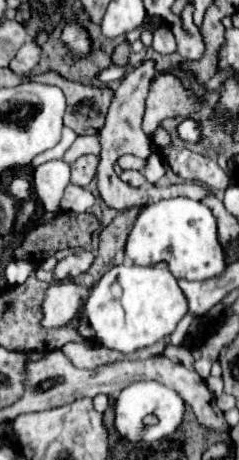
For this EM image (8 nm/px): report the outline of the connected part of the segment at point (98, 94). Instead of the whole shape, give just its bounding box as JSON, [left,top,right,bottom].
[36,70,114,136]

